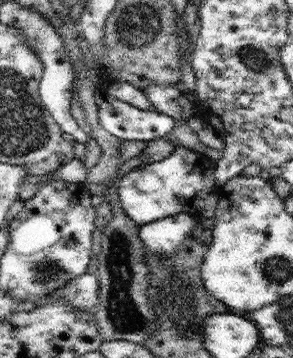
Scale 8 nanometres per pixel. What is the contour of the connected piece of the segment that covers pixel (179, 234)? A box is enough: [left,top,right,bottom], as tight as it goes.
[139,212,198,254]

